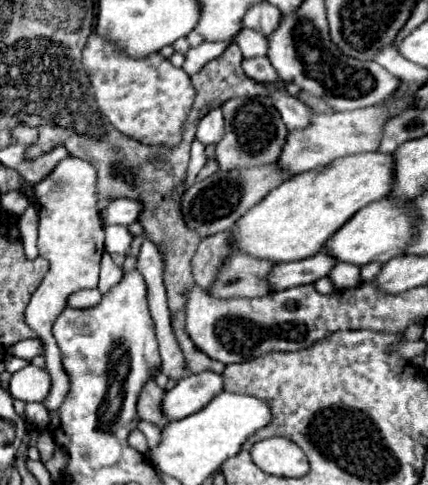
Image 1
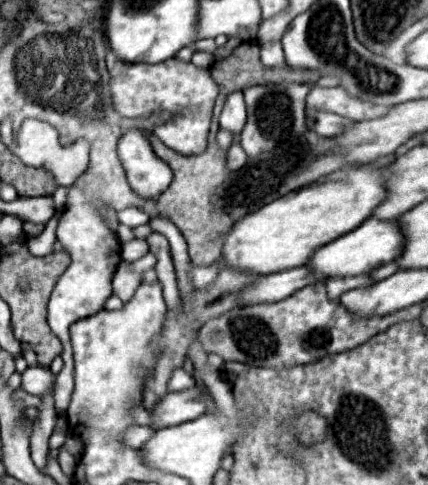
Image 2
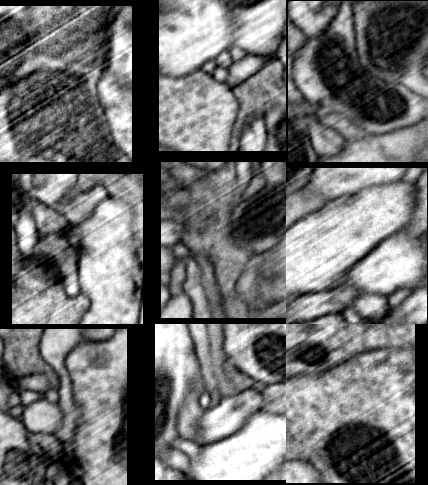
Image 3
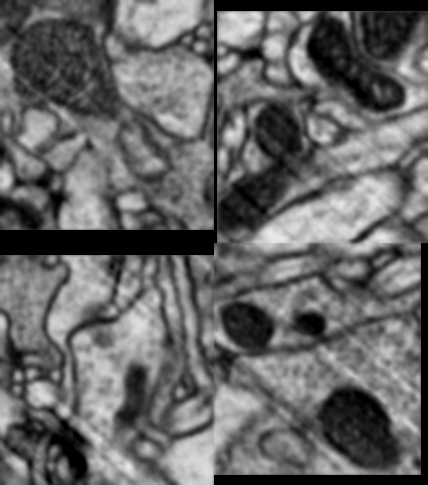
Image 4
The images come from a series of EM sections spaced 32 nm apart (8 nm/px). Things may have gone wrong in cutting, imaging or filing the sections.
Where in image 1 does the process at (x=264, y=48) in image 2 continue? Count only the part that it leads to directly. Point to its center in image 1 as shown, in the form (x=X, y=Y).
(x=260, y=69)

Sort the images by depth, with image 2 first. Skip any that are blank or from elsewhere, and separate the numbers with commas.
2, 4, 3, 1

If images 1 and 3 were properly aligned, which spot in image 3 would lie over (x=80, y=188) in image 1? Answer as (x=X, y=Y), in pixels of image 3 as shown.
(x=120, y=227)

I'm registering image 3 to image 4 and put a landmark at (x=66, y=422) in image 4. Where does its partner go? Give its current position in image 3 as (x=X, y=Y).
(x=64, y=444)

